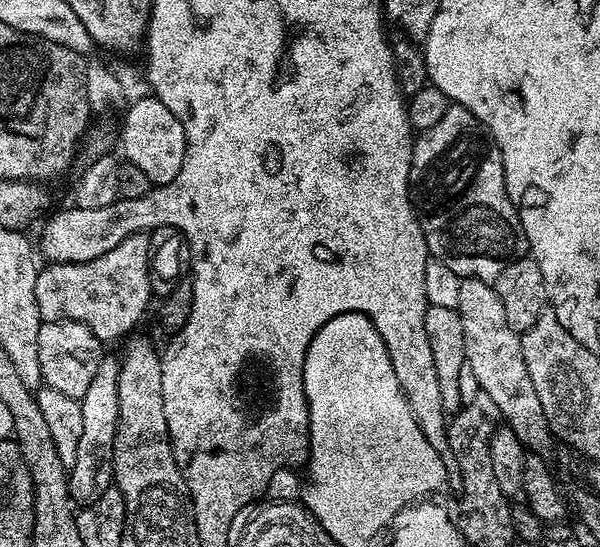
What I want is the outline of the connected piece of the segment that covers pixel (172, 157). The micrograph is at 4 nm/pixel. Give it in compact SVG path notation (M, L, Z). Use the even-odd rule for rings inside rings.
M142 96L126 112L122 120L122 152L125 163L136 166L144 174L148 174L151 185L157 186L172 182L176 174L180 174L180 166L184 166L186 153L186 131L180 126L180 118L164 106L157 96Z

